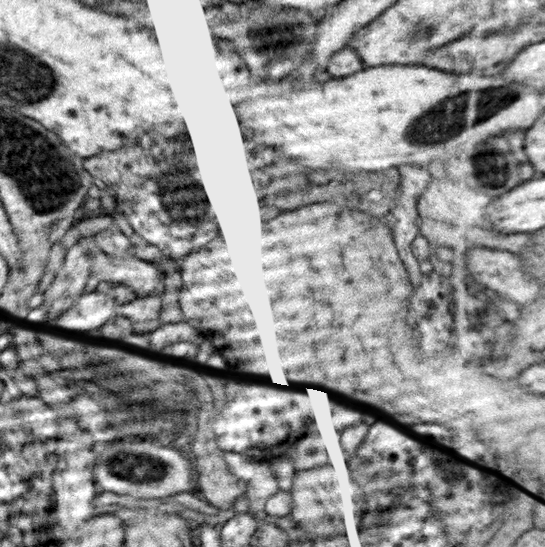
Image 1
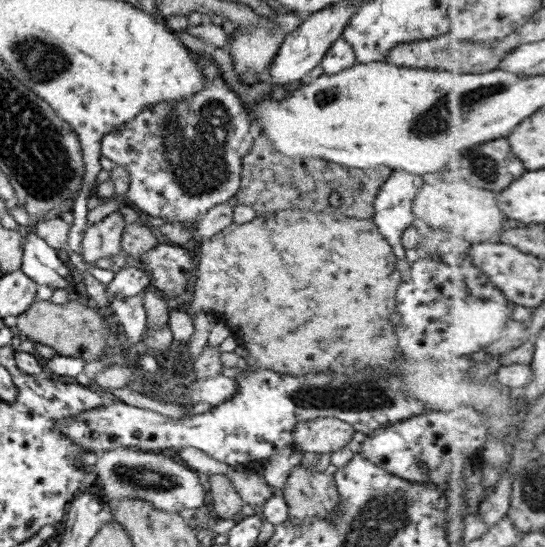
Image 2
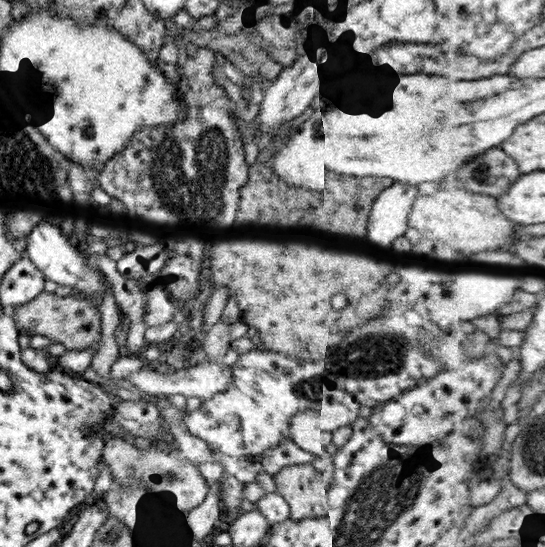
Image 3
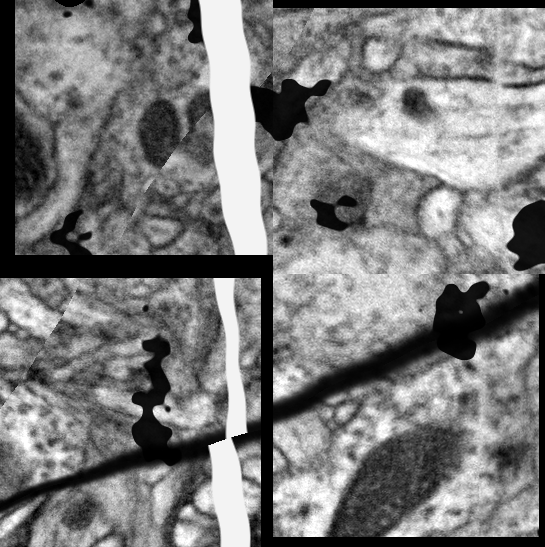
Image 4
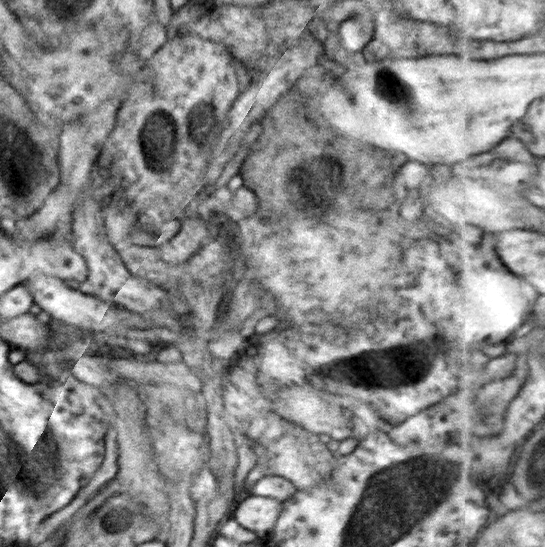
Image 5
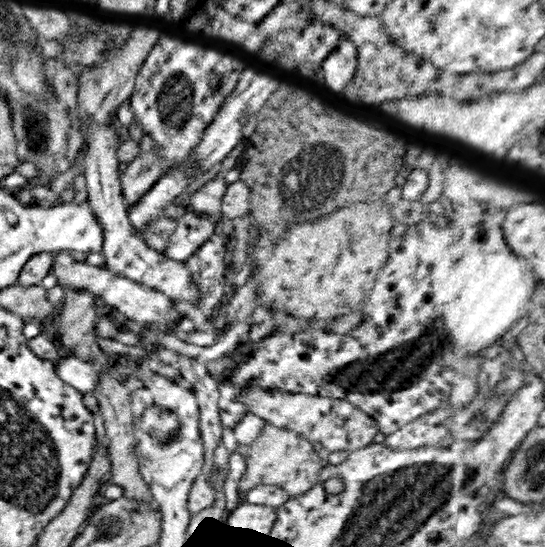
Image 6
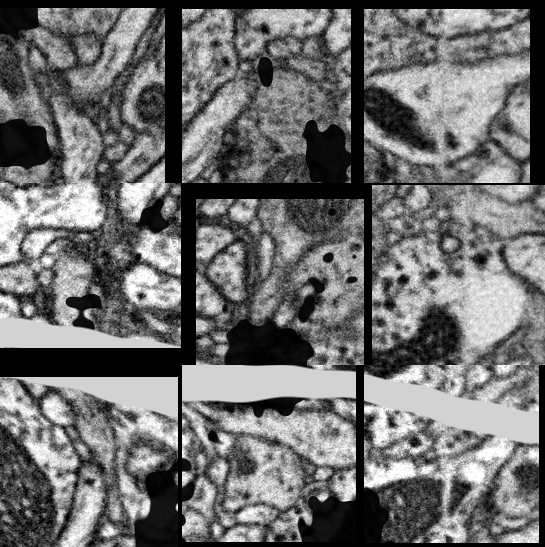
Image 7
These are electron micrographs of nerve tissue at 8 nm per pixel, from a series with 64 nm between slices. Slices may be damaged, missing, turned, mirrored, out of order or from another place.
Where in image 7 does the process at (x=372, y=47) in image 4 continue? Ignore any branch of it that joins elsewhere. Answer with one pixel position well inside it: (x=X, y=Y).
(x=342, y=29)

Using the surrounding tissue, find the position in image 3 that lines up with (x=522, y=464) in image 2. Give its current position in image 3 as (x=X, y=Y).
(x=525, y=426)

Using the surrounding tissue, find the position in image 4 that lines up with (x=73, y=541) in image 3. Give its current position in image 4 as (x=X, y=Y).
(x=43, y=520)

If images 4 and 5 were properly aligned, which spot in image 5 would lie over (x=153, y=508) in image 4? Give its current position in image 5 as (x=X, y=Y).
(x=196, y=521)

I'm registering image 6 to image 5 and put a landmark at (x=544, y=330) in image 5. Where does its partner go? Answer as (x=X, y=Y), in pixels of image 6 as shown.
(x=540, y=327)

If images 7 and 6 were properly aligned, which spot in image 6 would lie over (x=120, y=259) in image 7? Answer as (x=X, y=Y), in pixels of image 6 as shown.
(x=122, y=281)

